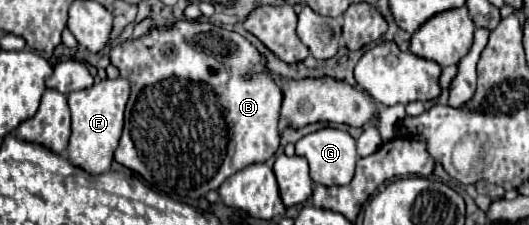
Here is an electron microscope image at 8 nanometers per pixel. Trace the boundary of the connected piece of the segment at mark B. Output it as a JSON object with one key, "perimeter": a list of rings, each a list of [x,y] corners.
{"perimeter":[[[178,21],[172,27],[162,27],[162,29],[152,29],[148,35],[134,39],[134,41],[126,41],[120,43],[116,47],[110,49],[110,61],[112,65],[120,71],[120,77],[126,77],[132,85],[132,93],[126,105],[126,115],[124,115],[124,133],[120,139],[120,145],[114,153],[114,159],[140,173],[146,183],[156,189],[158,193],[164,193],[168,197],[190,197],[190,199],[198,199],[204,197],[208,191],[218,189],[222,185],[222,181],[226,181],[230,175],[234,175],[236,171],[252,165],[252,163],[264,163],[270,157],[274,157],[278,145],[280,145],[280,133],[278,133],[278,111],[282,105],[282,91],[276,85],[276,81],[272,79],[272,75],[266,71],[266,61],[264,57],[238,33],[234,31],[226,31],[222,27],[204,23],[204,21]]]}

